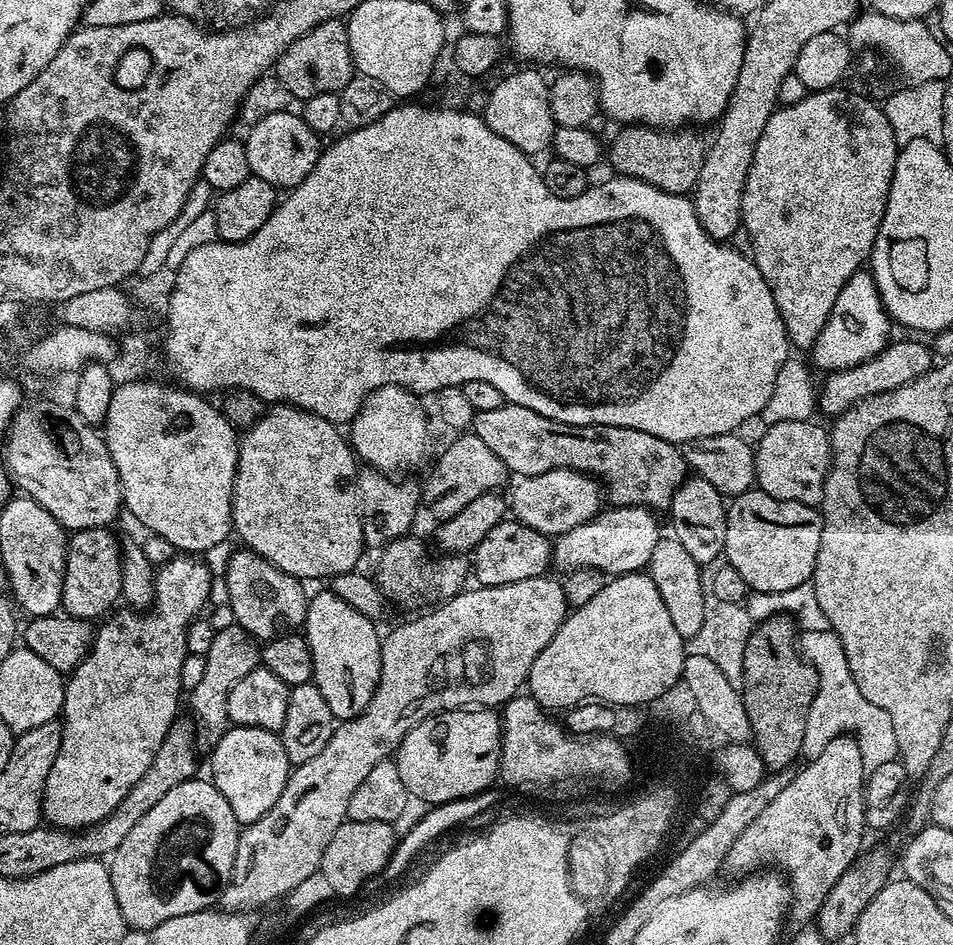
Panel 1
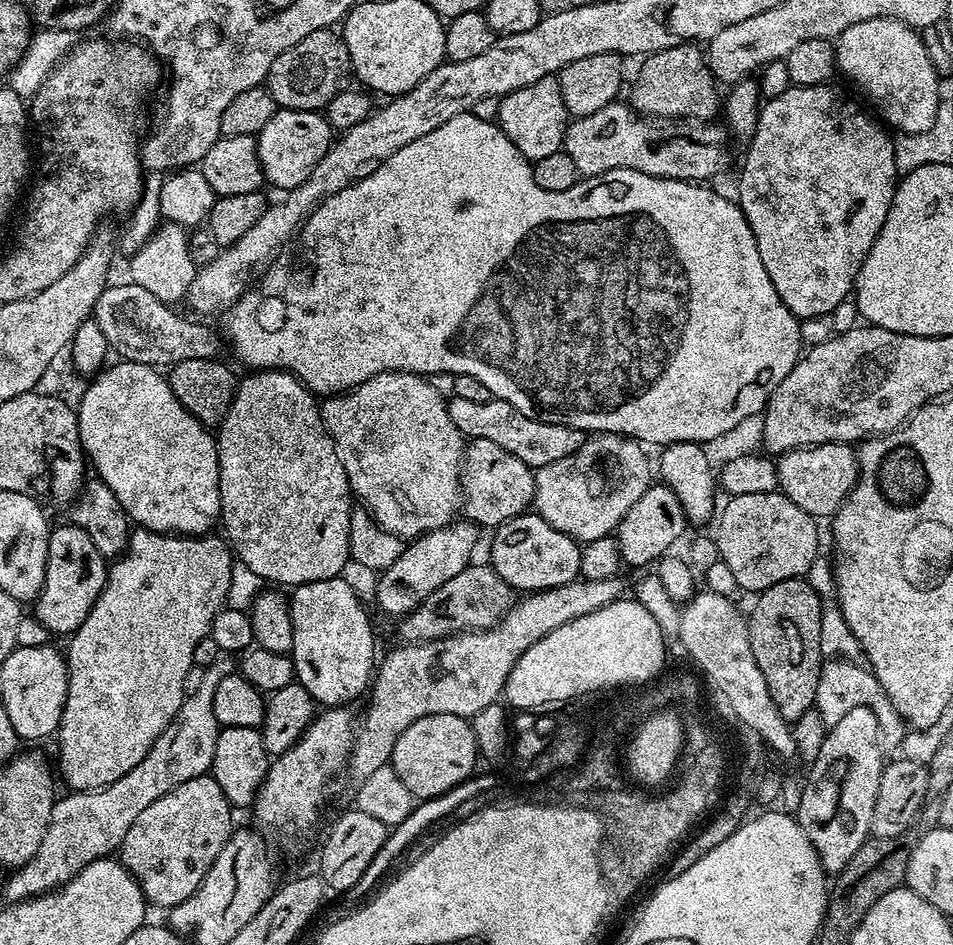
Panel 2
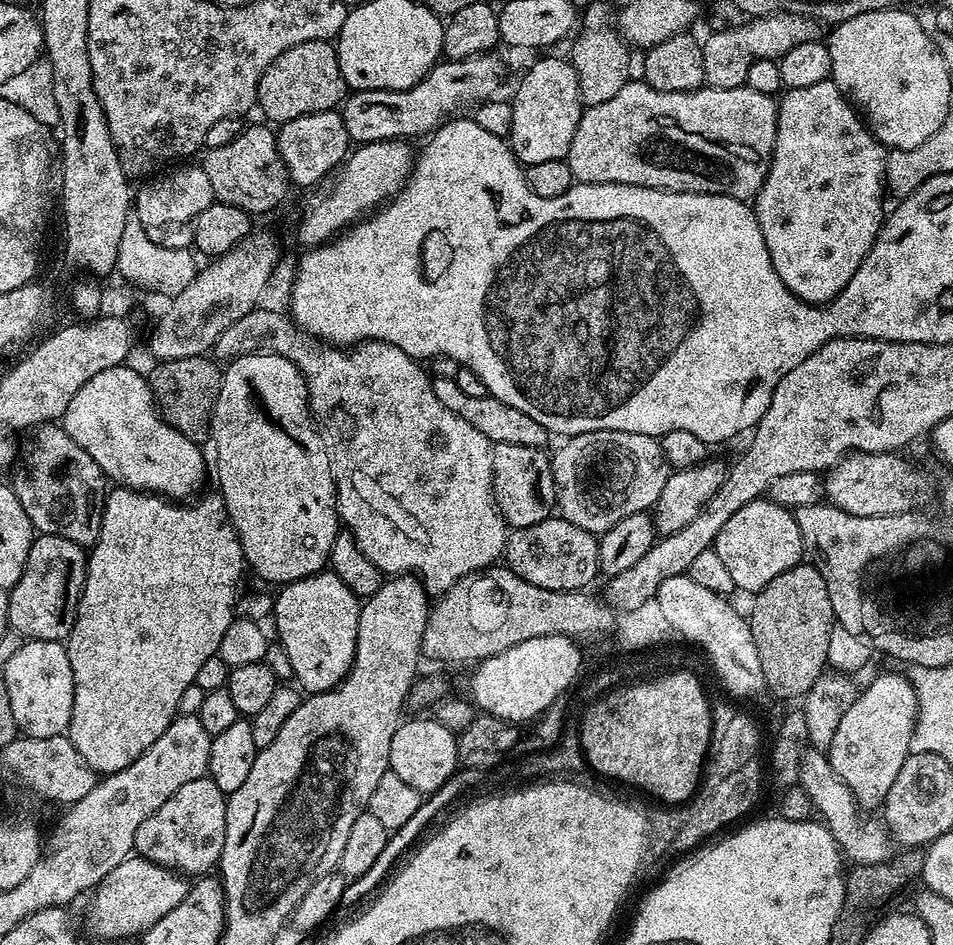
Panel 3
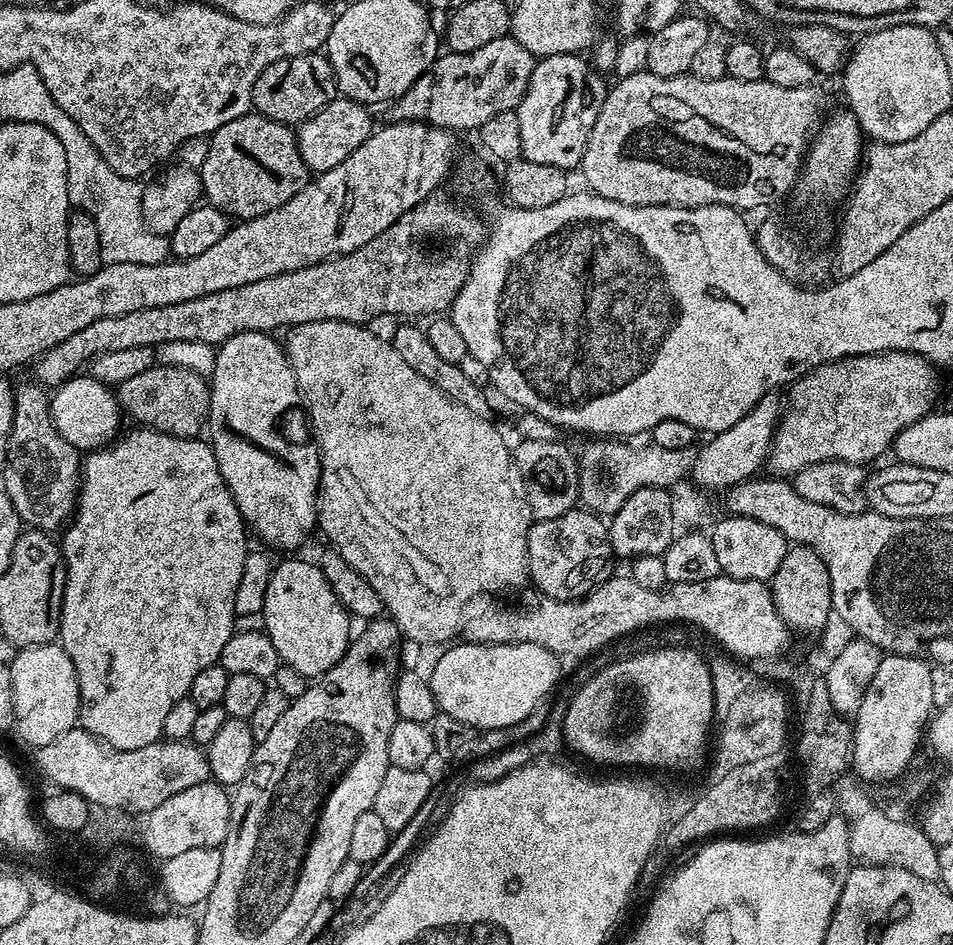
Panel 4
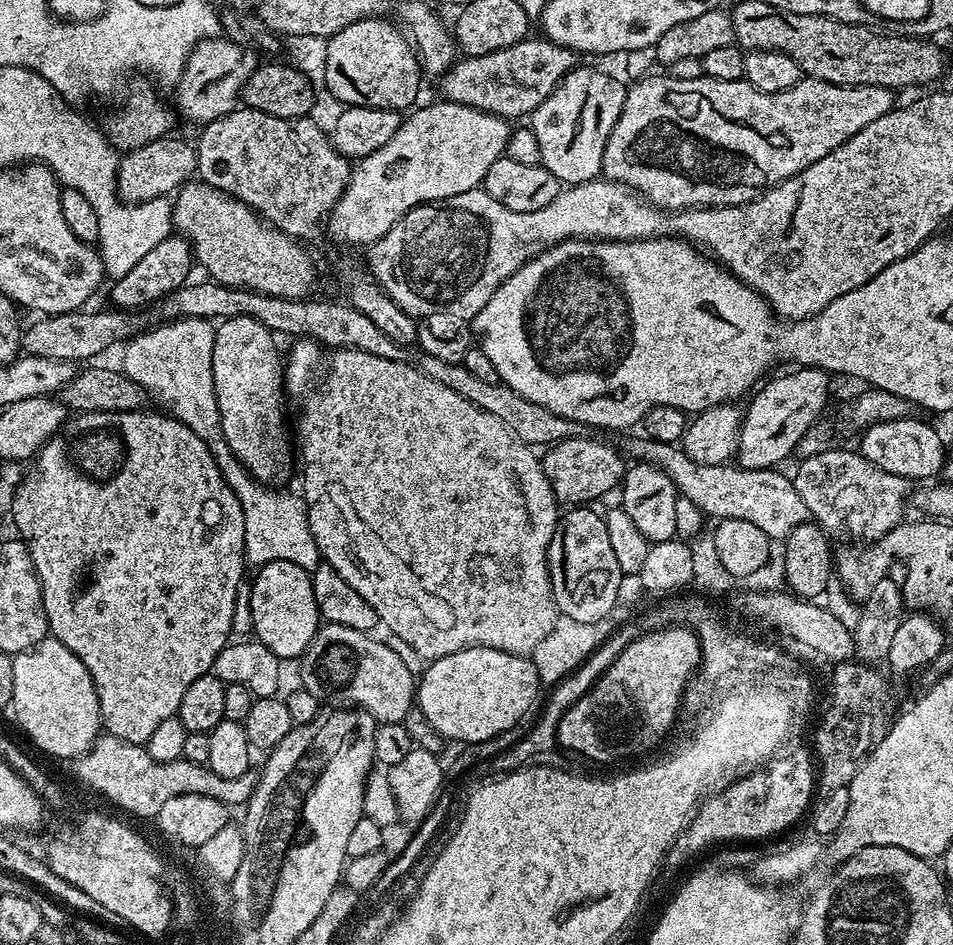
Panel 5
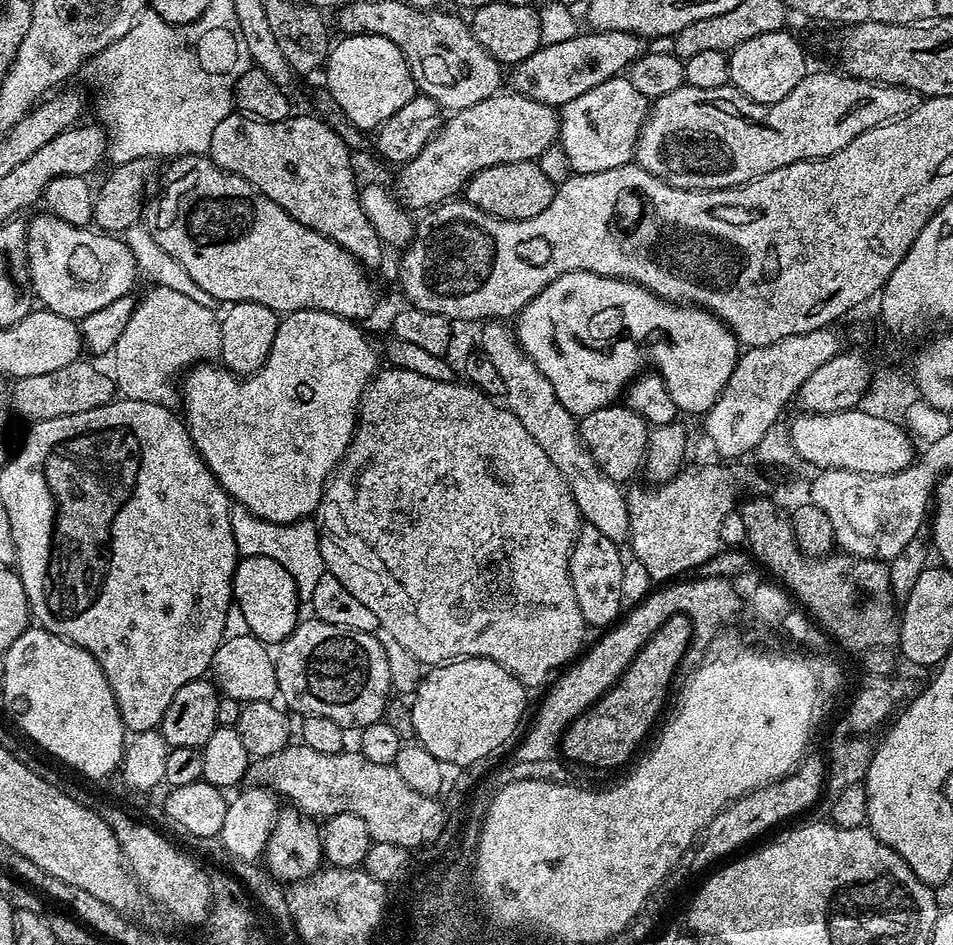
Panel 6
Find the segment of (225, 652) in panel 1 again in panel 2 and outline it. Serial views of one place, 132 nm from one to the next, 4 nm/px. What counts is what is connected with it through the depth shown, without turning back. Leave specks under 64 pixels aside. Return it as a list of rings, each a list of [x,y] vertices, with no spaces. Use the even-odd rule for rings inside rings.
[[[228,658],[215,660],[204,669],[204,677],[199,689],[194,694],[184,697],[178,714],[162,730],[158,742],[150,746],[146,758],[130,770],[130,774],[122,774],[118,782],[100,788],[97,792],[69,791],[68,796],[61,795],[56,805],[50,810],[50,826],[46,826],[46,838],[42,838],[42,846],[38,846],[38,854],[21,868],[15,869],[12,876],[4,884],[5,901],[29,900],[32,896],[43,896],[61,888],[70,878],[74,878],[90,862],[103,860],[119,853],[122,842],[134,826],[134,818],[150,806],[150,802],[158,802],[162,794],[170,794],[174,786],[182,786],[182,782],[190,782],[190,778],[205,775],[214,762],[214,746],[218,742],[220,724],[214,718],[214,690],[218,690],[218,682],[233,671],[234,664]]]

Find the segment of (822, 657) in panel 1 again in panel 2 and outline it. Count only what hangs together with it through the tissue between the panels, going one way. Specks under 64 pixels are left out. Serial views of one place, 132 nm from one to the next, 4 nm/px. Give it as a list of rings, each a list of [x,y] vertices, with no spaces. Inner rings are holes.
[[[829,659],[823,665],[818,678],[814,708],[824,719],[825,725],[828,726],[836,724],[842,718],[846,718],[846,714],[850,714],[850,710],[869,708],[880,723],[880,738],[885,749],[899,749],[900,743],[904,741],[906,721],[901,718],[898,710],[890,702],[886,690],[882,690],[876,675],[863,663],[853,662],[851,659]]]

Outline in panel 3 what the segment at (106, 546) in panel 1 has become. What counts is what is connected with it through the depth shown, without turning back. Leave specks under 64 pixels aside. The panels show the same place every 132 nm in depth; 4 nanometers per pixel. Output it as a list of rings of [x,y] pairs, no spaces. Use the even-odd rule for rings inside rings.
[[[37,535],[30,546],[30,554],[26,554],[26,566],[22,570],[22,578],[18,578],[13,588],[7,589],[9,629],[17,631],[24,640],[67,641],[70,630],[74,626],[76,607],[84,589],[87,569],[88,558],[81,545],[61,536]]]

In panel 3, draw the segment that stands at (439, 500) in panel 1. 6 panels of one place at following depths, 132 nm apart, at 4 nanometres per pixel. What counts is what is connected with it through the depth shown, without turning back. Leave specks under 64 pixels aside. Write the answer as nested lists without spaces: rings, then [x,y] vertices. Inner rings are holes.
[[[492,444],[492,493],[509,529],[534,526],[548,519],[556,508],[551,455],[543,448]]]

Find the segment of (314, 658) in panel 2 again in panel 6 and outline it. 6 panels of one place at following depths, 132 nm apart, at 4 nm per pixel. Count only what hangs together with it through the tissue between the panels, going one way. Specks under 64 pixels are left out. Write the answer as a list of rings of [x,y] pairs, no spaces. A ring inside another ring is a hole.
[[[246,557],[237,563],[232,579],[232,598],[242,610],[250,633],[267,646],[279,646],[301,619],[302,599],[290,572],[266,557]]]

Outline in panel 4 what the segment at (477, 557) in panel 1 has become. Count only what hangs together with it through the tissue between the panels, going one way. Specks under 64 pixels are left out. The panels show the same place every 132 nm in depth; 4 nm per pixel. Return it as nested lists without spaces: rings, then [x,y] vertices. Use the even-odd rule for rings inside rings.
[[[580,506],[558,518],[529,523],[528,574],[531,583],[536,583],[543,595],[555,600],[578,600],[594,592],[614,572],[608,527],[597,513]]]

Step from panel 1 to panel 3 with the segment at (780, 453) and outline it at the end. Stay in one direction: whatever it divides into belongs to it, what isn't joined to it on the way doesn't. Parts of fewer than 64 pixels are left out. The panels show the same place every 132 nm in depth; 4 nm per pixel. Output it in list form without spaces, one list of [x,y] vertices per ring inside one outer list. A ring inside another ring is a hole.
[[[849,452],[823,477],[822,492],[827,503],[859,516],[898,516],[924,506],[920,504],[931,498],[932,484],[922,469],[900,456],[896,452]]]

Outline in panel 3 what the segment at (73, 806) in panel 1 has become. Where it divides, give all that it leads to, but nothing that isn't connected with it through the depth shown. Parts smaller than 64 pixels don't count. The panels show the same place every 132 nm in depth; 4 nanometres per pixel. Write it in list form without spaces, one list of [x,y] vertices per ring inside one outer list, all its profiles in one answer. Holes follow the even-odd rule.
[[[123,486],[113,487],[105,495],[102,526],[98,538],[90,545],[90,551],[87,553],[88,569],[84,589],[76,607],[74,626],[66,641],[70,670],[74,670],[74,710],[70,714],[66,734],[70,742],[74,742],[78,754],[82,754],[82,758],[86,758],[86,762],[98,774],[117,772],[130,766],[130,762],[138,759],[151,744],[162,738],[162,734],[166,734],[166,726],[170,726],[170,722],[176,719],[180,712],[182,693],[186,691],[186,686],[196,683],[198,669],[206,662],[206,658],[217,655],[222,636],[233,622],[238,599],[236,583],[239,582],[240,575],[246,572],[244,551],[219,491],[207,492],[191,502],[177,502],[154,492],[137,492],[134,488]]]

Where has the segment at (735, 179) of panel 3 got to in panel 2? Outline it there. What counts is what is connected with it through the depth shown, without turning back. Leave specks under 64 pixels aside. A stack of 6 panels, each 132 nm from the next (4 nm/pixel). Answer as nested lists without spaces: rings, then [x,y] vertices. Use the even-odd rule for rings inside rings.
[[[613,102],[602,106],[594,114],[575,117],[569,123],[564,135],[562,151],[574,158],[574,166],[578,166],[581,177],[605,176],[610,170],[629,168],[651,176],[667,176],[669,180],[690,180],[693,182],[708,182],[711,176],[716,176],[724,168],[724,151],[728,148],[730,136],[716,122],[685,122],[675,118],[649,118],[643,114],[637,115],[627,103]]]

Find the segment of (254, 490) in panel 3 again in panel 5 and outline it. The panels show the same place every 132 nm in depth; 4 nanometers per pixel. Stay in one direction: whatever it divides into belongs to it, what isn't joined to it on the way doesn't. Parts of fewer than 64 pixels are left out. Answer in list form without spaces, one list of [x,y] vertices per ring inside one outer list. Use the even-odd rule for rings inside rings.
[[[249,316],[220,320],[215,325],[214,338],[214,394],[218,398],[218,414],[222,422],[222,434],[238,462],[253,479],[267,486],[280,486],[292,472],[294,444],[288,441],[288,428],[284,425],[284,364],[282,352],[276,349],[277,337],[262,322]]]

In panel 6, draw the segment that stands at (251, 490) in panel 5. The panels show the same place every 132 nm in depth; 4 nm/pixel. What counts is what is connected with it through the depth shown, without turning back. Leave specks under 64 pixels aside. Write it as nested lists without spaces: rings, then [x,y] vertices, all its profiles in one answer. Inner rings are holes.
[[[159,286],[149,289],[144,297],[137,299],[136,309],[118,337],[114,349],[117,372],[114,379],[123,399],[168,406],[173,403],[168,389],[172,376],[179,377],[185,370],[219,357],[220,316],[213,309],[186,298],[186,294],[178,294],[178,290]],[[233,503],[230,510],[230,526],[234,533],[237,555],[242,558],[266,557],[278,562],[294,578],[300,598],[310,600],[317,583],[316,560],[322,560],[319,527],[311,519],[286,524],[266,522],[237,503]]]

